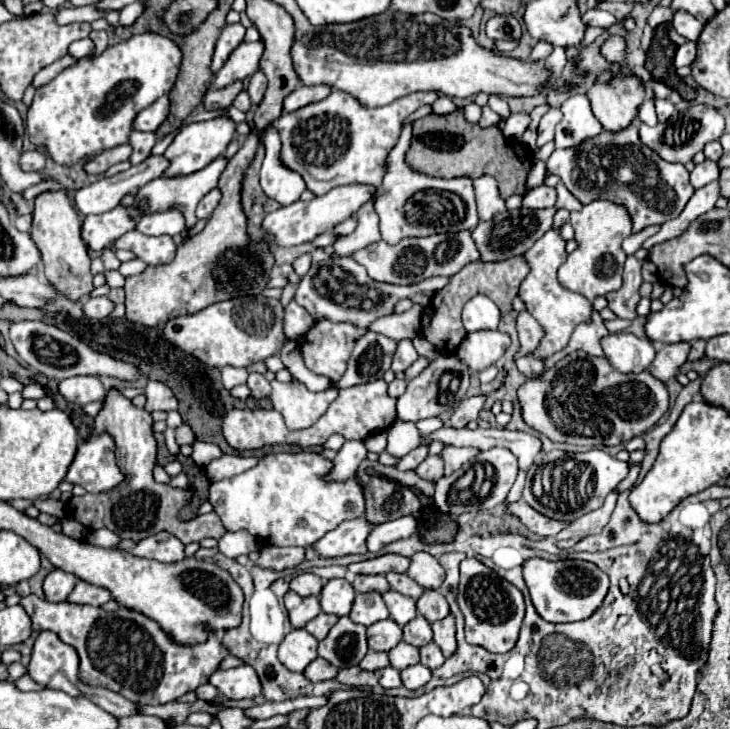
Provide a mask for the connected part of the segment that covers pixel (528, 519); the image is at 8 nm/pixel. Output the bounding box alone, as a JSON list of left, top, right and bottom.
[507,498,567,538]

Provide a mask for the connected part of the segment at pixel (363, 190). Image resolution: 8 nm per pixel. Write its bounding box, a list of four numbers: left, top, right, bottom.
[261,184,375,246]

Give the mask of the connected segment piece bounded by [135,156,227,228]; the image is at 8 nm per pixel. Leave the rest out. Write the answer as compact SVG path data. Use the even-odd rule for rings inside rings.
M219 156L217 160L213 160L207 168L203 168L201 172L195 172L193 176L179 176L179 178L157 178L157 180L151 180L149 184L141 186L135 194L135 202L147 202L147 212L163 212L163 210L169 210L169 208L175 208L179 210L183 216L185 216L185 224L187 228L193 228L197 224L197 218L195 218L195 208L199 204L199 200L217 186L217 180L221 176L221 172L225 170L225 164L227 160L223 156Z

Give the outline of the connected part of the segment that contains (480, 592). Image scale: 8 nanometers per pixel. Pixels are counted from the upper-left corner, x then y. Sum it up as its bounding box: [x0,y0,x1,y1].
[457,558,525,654]

